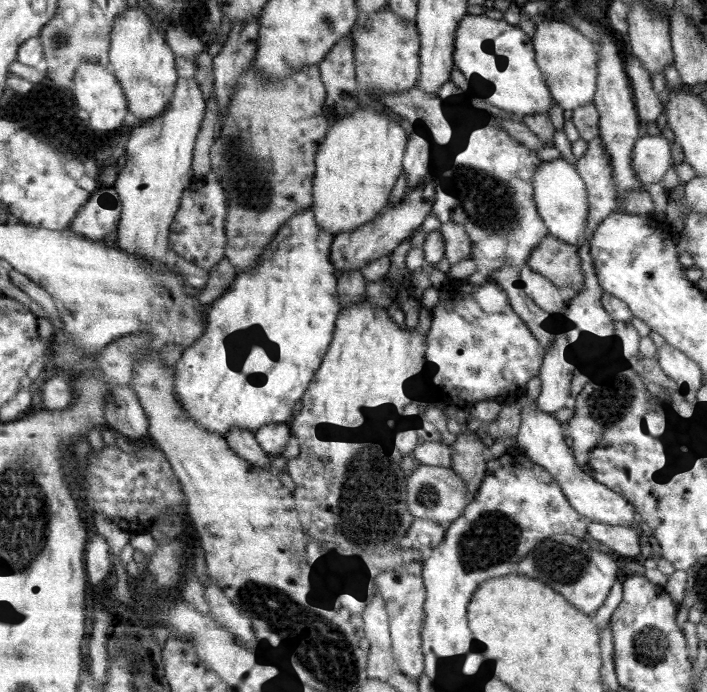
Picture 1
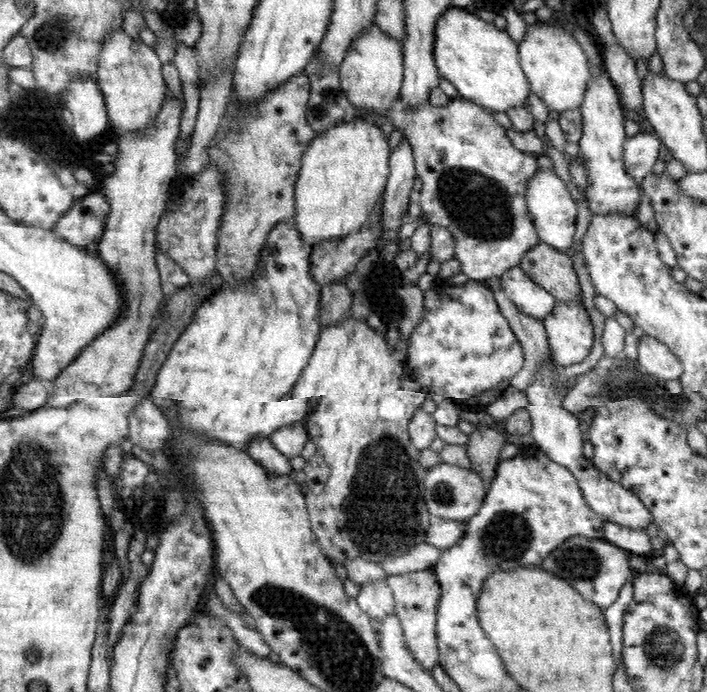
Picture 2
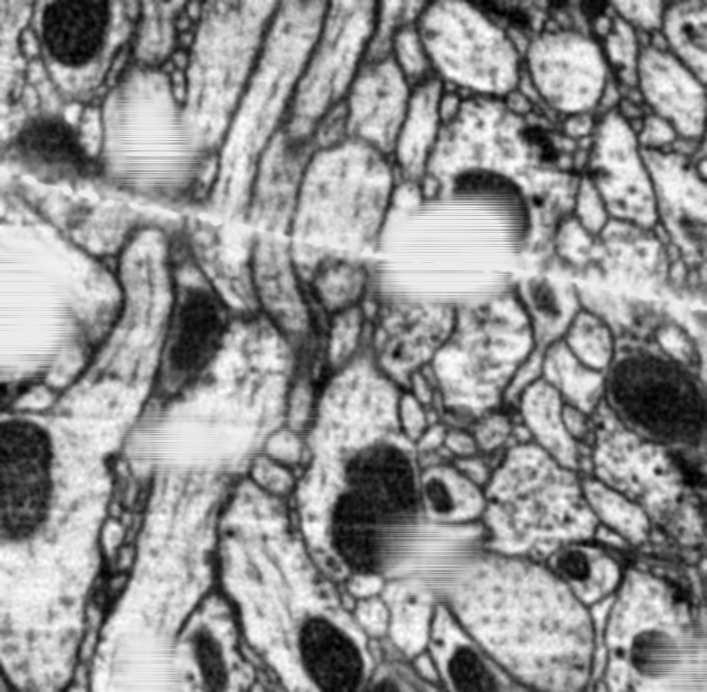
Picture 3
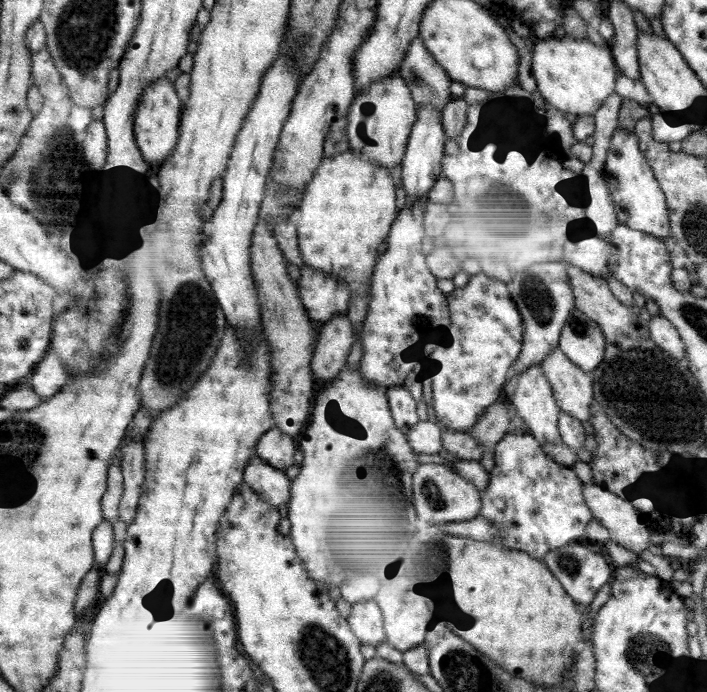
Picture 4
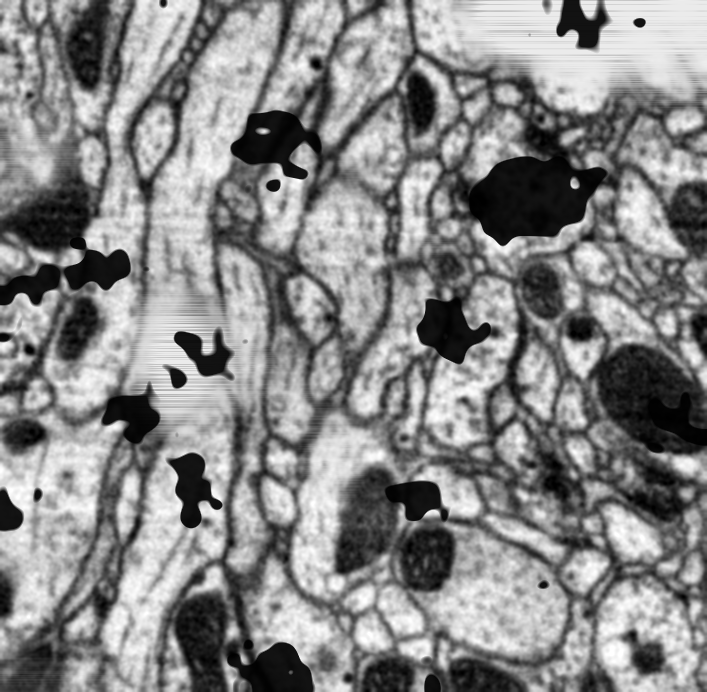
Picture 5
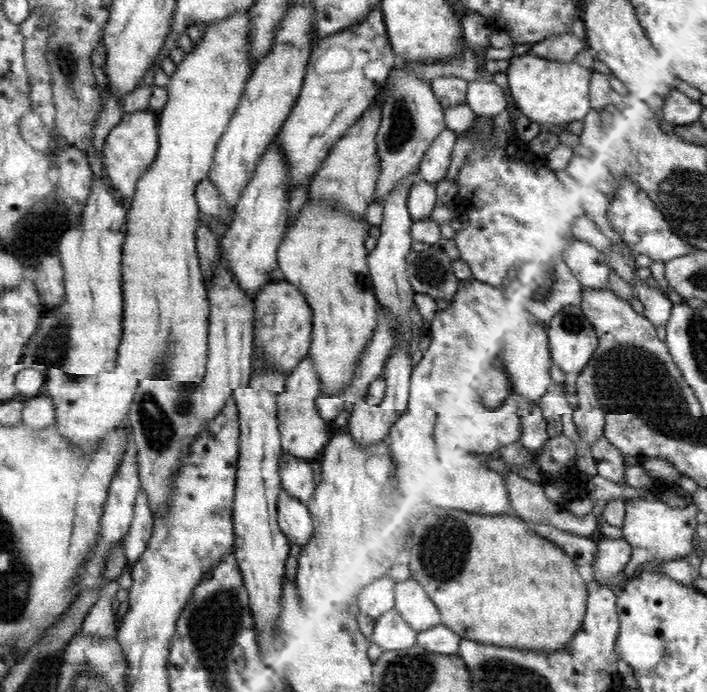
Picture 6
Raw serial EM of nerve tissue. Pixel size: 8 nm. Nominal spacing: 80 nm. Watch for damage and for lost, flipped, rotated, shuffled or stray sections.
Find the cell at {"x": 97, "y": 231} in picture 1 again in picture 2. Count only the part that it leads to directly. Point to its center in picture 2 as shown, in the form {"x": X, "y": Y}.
{"x": 86, "y": 224}

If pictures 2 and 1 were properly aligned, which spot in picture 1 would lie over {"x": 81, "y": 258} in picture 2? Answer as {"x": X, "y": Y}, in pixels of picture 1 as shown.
{"x": 96, "y": 257}

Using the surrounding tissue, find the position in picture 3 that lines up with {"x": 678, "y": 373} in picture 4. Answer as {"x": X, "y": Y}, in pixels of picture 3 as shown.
{"x": 685, "y": 374}

